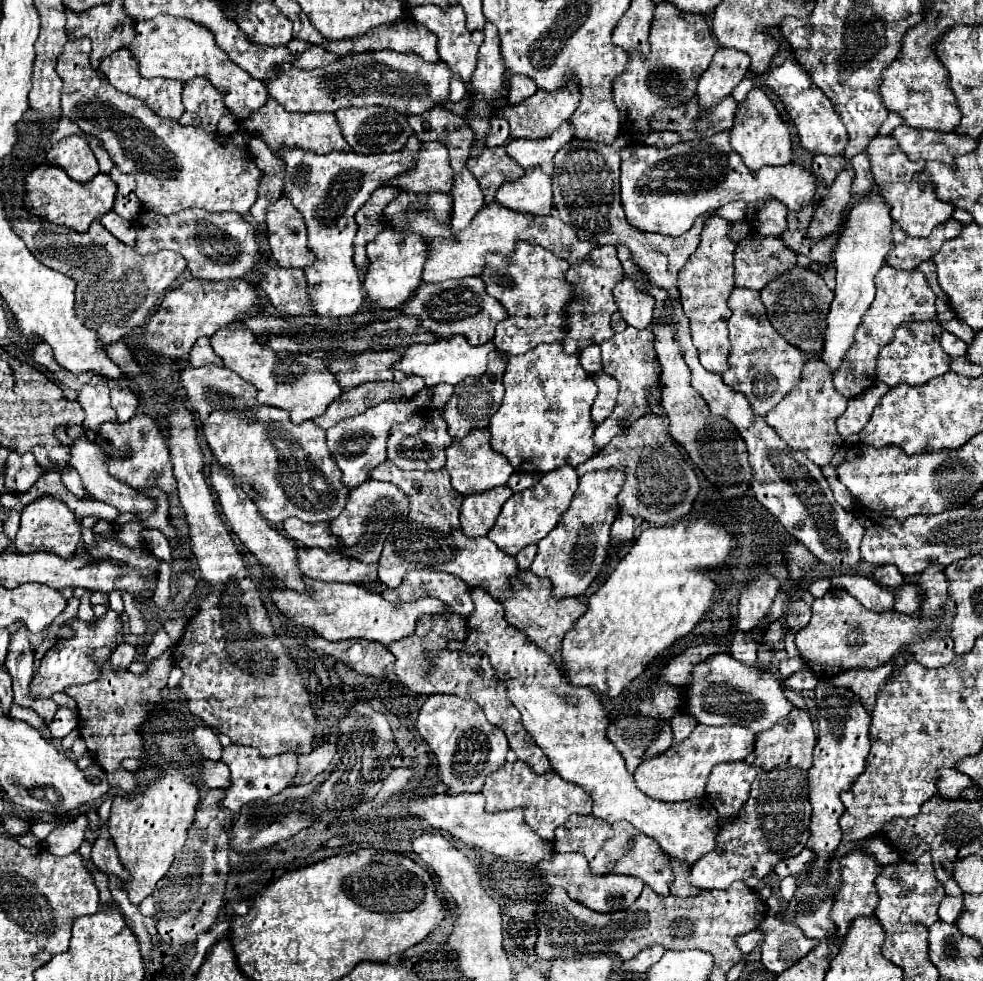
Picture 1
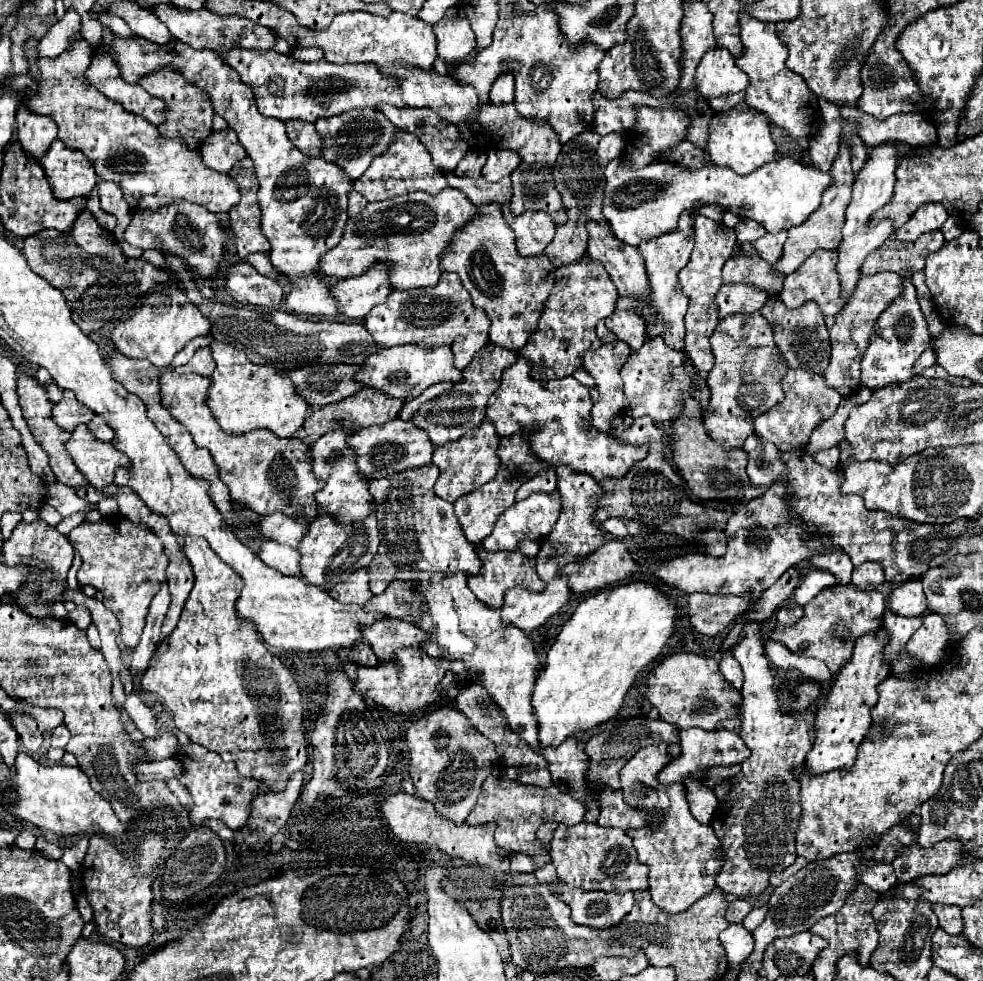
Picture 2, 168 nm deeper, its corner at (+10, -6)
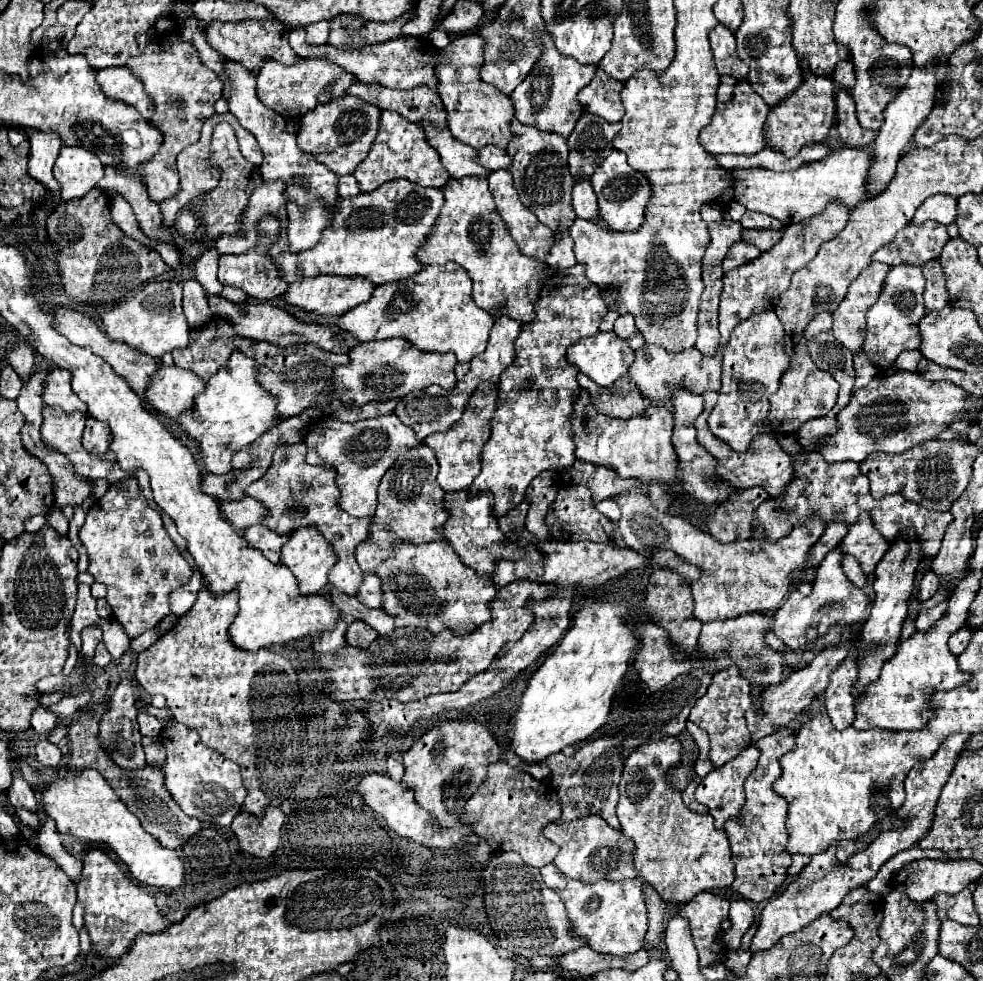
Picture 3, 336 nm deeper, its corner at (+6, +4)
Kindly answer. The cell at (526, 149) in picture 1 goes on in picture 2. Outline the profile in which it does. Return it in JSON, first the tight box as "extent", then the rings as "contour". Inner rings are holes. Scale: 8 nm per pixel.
{"extent":[481,149,517,181],"contour":[[[489,149],[487,151],[487,163],[483,165],[481,173],[485,179],[489,181],[499,181],[505,175],[511,175],[511,171],[517,169],[517,155],[513,155],[513,151],[505,151],[505,149]]]}

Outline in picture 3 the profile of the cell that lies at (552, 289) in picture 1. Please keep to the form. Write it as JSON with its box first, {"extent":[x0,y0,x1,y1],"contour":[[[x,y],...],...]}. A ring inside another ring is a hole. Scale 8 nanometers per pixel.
{"extent":[417,179,547,325],"contour":[[[451,179],[443,187],[443,195],[445,205],[441,215],[425,245],[417,251],[417,259],[427,265],[445,265],[447,261],[455,261],[473,279],[473,299],[481,309],[497,309],[495,317],[507,315],[523,325],[533,321],[535,303],[543,289],[547,265],[519,253],[517,243],[513,237],[509,237],[509,229],[505,229],[505,223],[497,213],[497,205],[487,187],[487,179]]]}

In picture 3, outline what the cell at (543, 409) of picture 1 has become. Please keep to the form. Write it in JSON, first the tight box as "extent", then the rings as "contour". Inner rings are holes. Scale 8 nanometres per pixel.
{"extent":[569,389,677,483],"contour":[[[579,389],[579,395],[573,403],[573,413],[569,415],[573,441],[575,441],[575,457],[593,465],[601,465],[619,473],[619,477],[637,477],[645,483],[653,479],[665,479],[669,483],[677,477],[677,455],[671,445],[673,433],[673,413],[669,407],[651,405],[645,413],[635,415],[627,421],[605,417],[595,411],[593,399],[587,389]]]}

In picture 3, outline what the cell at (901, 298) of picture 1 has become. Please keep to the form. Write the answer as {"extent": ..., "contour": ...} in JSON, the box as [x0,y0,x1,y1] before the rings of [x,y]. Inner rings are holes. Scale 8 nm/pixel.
{"extent":[833,261,889,355],"contour":[[[873,261],[867,269],[861,271],[861,277],[857,277],[857,281],[849,285],[845,299],[833,311],[833,335],[853,355],[857,355],[863,347],[865,315],[881,295],[879,291],[885,287],[889,269],[889,265]]]}

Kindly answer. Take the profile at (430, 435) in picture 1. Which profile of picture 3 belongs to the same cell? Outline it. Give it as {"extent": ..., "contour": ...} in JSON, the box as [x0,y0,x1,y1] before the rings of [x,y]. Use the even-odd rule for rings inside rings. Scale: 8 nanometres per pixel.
{"extent":[305,415,423,517],"contour":[[[379,415],[371,419],[359,419],[345,423],[339,419],[315,419],[305,429],[307,443],[307,463],[309,465],[331,465],[337,471],[337,485],[341,489],[339,505],[353,517],[369,517],[377,509],[377,487],[385,471],[393,465],[401,453],[413,449],[413,445],[423,445],[417,441],[413,429],[401,423],[401,419],[391,415]]]}

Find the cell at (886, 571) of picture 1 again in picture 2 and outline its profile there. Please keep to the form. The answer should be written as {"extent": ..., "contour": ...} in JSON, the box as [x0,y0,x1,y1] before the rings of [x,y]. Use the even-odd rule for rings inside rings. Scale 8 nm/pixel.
{"extent":[851,563,885,591],"contour":[[[863,563],[859,567],[855,567],[853,571],[853,581],[851,581],[857,589],[863,591],[871,591],[875,587],[879,587],[881,583],[885,583],[885,575],[883,575],[883,567],[879,563]]]}

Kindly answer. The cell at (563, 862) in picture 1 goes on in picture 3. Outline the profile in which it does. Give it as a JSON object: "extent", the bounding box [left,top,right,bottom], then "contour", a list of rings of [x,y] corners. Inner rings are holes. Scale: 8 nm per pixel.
{"extent":[541,865,647,957],"contour":[[[545,865],[541,869],[541,875],[545,885],[551,887],[555,893],[559,893],[561,901],[565,903],[569,919],[573,921],[573,935],[587,939],[591,949],[623,957],[643,947],[643,937],[647,933],[647,909],[643,899],[645,881],[641,881],[641,877],[617,883],[597,881],[589,885],[561,875],[553,865]]]}

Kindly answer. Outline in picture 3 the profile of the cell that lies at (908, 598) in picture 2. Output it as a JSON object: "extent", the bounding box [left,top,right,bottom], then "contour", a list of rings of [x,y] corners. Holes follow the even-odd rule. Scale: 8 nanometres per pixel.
{"extent":[917,571,939,601],"contour":[[[927,571],[919,583],[917,601],[927,601],[931,595],[935,595],[937,589],[939,589],[939,577],[933,571]]]}

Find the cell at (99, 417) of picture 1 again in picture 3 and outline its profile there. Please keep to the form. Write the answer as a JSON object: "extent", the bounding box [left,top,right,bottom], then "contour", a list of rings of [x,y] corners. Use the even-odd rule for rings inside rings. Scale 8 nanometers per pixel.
{"extent":[43,367,85,413],"contour":[[[53,367],[49,371],[49,377],[47,377],[45,389],[43,389],[43,401],[45,401],[45,405],[61,407],[65,413],[73,413],[73,411],[85,413],[85,403],[79,401],[77,395],[73,393],[71,375],[65,369]]]}

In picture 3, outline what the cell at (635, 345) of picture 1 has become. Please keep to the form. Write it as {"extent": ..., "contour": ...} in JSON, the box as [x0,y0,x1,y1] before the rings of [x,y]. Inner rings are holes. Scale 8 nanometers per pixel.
{"extent":[567,331,635,387],"contour":[[[599,331],[595,337],[579,339],[577,345],[571,345],[567,349],[567,359],[597,385],[613,387],[613,383],[627,373],[635,355],[629,343],[613,331]]]}

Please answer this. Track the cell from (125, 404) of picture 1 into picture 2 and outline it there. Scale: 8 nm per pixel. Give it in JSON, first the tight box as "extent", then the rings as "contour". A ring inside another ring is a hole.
{"extent":[87,419,113,441],"contour":[[[93,419],[91,423],[87,423],[87,427],[97,441],[111,441],[113,439],[113,429],[107,423],[101,423],[101,419]]]}

